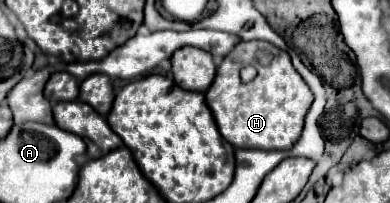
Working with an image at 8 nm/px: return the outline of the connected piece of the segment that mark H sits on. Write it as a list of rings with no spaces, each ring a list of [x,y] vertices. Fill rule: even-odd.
[[[240,40],[222,60],[222,64],[218,66],[216,70],[216,78],[212,82],[212,86],[208,88],[206,92],[206,104],[210,106],[212,114],[214,114],[214,120],[218,124],[218,130],[220,134],[234,146],[234,148],[264,148],[264,150],[288,150],[290,146],[294,146],[294,142],[300,138],[302,134],[302,128],[304,128],[304,116],[312,104],[312,92],[310,88],[306,86],[306,82],[302,80],[302,76],[294,70],[292,62],[290,62],[290,56],[276,48],[274,44],[270,42],[264,42],[264,40],[250,40],[250,42],[244,42]],[[256,50],[268,50],[272,54],[272,60],[270,64],[260,64],[256,62]],[[252,64],[258,74],[252,82],[244,84],[240,80],[240,70],[244,66]]]

